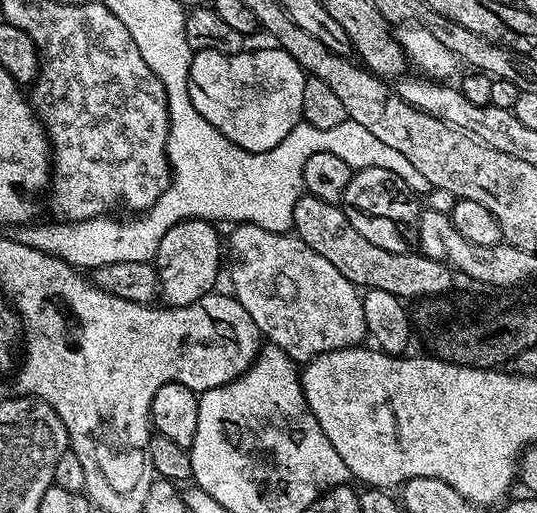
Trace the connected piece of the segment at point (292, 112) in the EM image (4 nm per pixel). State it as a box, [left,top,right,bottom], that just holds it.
[189,46,308,152]

